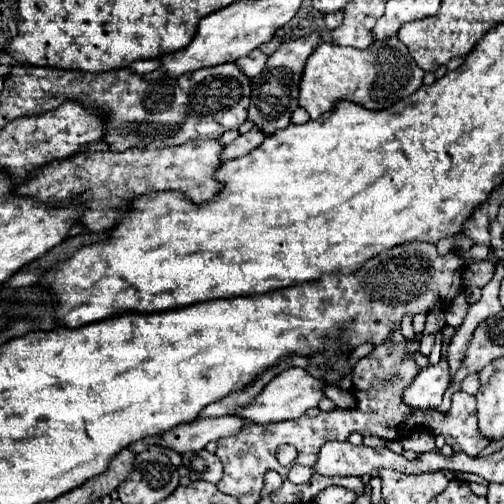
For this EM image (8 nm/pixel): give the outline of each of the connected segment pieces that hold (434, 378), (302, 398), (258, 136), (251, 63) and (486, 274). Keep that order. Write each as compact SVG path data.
M442 350L442 362L418 372L410 386L402 392L402 402L410 408L438 408L444 390L450 386L450 374L446 364L446 350Z
M288 368L288 370L280 372L276 378L272 378L264 386L262 394L258 394L256 400L248 408L238 410L236 414L244 416L246 420L250 420L254 424L270 424L270 422L300 418L302 414L306 414L306 410L318 406L318 402L324 398L324 388L326 388L326 384L322 380L314 378L312 374L308 374L304 368Z
M258 128L250 130L250 132L246 132L246 134L240 134L232 144L228 144L228 146L224 148L224 158L226 158L226 160L232 160L232 158L240 158L240 156L252 152L254 148L258 148L258 146L264 142L266 136L268 136L268 134L262 132L262 130L258 130Z
M250 52L248 56L244 56L242 60L236 60L236 64L244 70L244 74L248 74L250 78L254 78L256 74L260 74L262 72L262 68L264 68L264 64L266 64L266 54L264 52Z
M486 258L486 260L480 260L480 262L472 262L464 270L464 286L482 288L492 278L494 264L496 264L496 260L492 260L492 258Z

